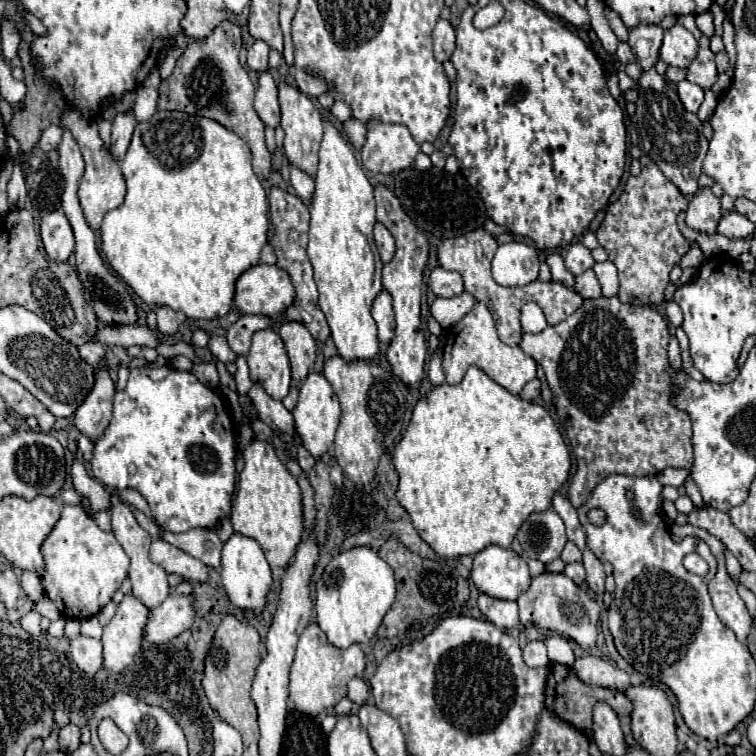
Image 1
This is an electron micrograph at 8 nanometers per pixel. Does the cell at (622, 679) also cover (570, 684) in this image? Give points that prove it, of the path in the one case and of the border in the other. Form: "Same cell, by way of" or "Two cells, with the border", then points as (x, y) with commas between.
Two cells, with the border (572, 668), (578, 679), (584, 683), (626, 692)

